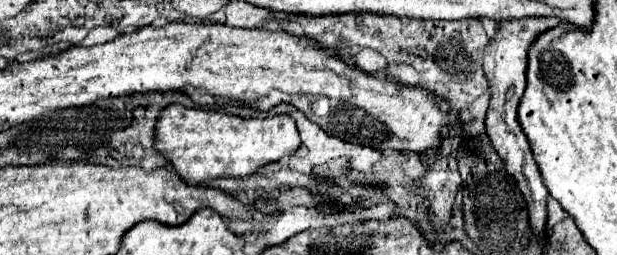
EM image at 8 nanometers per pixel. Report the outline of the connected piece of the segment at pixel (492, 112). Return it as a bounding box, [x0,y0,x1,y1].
[483,17,559,239]

